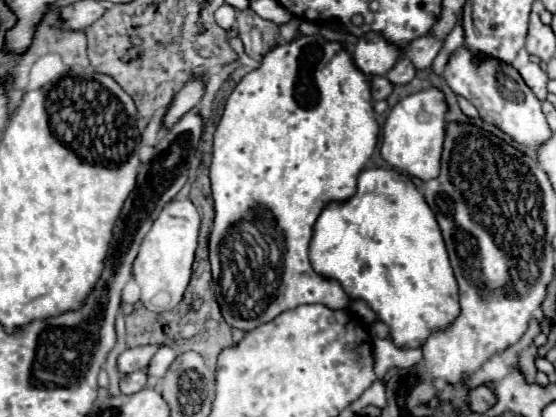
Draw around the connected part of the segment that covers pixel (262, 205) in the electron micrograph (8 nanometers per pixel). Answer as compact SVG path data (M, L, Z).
M302 36L290 44L280 44L264 56L258 70L248 72L238 82L238 86L234 88L234 92L230 94L226 102L224 114L214 132L214 154L212 154L212 164L210 164L212 196L216 204L216 218L214 218L214 228L210 234L210 264L212 264L212 278L216 284L216 300L220 304L220 312L232 328L238 328L242 332L254 330L256 326L270 322L284 310L292 310L300 304L324 304L332 310L350 310L350 298L346 296L342 286L314 272L308 260L308 246L310 246L314 224L320 212L332 202L346 202L350 196L354 196L358 174L362 172L364 164L368 162L368 158L372 156L376 148L378 132L380 132L380 126L374 118L370 82L364 74L360 74L360 70L356 70L356 66L352 66L352 54L346 52L340 46L340 42L326 42L322 36Z

